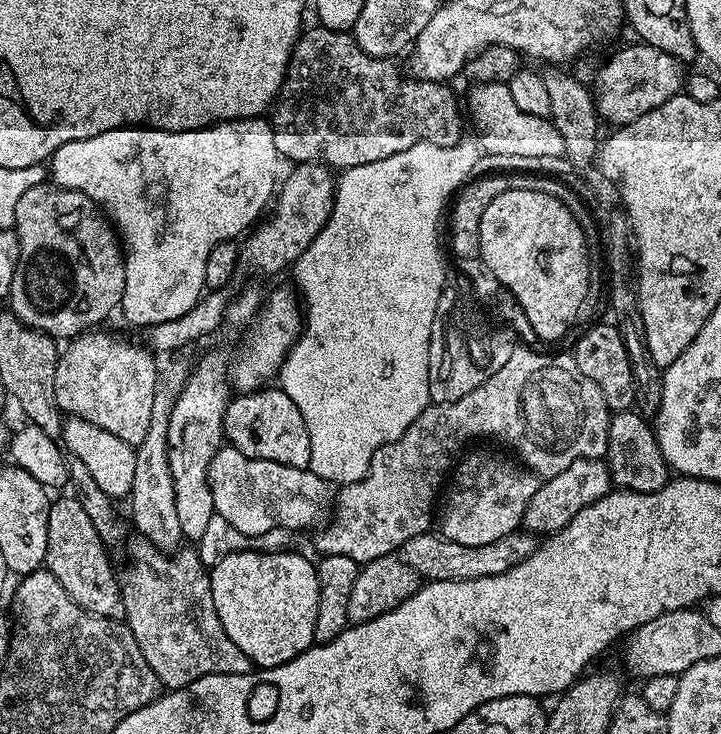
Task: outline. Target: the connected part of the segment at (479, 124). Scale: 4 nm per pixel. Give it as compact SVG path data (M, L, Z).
M486 82L472 84L468 92L467 115L472 115L476 127L475 139L481 153L509 155L511 157L541 157L543 155L564 155L562 134L553 126L551 119L526 114L519 109L514 98L510 98L507 83Z

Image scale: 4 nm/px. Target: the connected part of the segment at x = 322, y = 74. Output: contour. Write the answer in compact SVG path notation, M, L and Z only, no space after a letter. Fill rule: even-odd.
M319 24L313 25L313 28L305 29L295 44L291 54L291 60L288 63L287 70L284 72L283 86L280 87L280 93L277 96L277 102L270 110L270 123L274 136L275 150L279 157L292 160L291 163L313 164L323 163L328 167L336 170L353 168L354 166L364 166L367 163L380 162L385 158L390 158L393 154L400 154L403 150L417 145L418 142L428 141L434 145L454 146L463 139L462 118L463 113L459 112L456 104L456 98L453 92L448 88L449 85L441 81L434 80L417 80L407 78L408 81L400 74L396 63L391 57L380 58L373 57L362 51L351 33L336 32L328 27L322 27Z

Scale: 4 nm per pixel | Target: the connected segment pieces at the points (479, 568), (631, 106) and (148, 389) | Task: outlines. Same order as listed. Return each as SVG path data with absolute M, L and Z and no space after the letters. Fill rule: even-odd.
M517 530L506 534L506 538L498 538L498 542L486 542L486 546L462 546L462 542L450 542L439 534L425 534L410 538L399 548L398 555L416 571L417 577L425 581L473 580L474 578L490 578L494 574L502 574L510 570L518 562L530 558L538 547L538 540L527 530Z
M643 42L628 44L625 48L620 48L604 64L604 69L596 76L596 88L594 84L594 99L596 110L601 121L609 120L612 126L629 124L634 122L634 118L642 118L650 110L662 106L670 98L681 95L682 76L680 80L681 61L676 60L670 54L658 50L654 46Z
M104 330L81 332L68 349L59 353L54 374L54 394L61 413L110 430L122 442L138 445L146 438L158 360L147 347L115 340Z

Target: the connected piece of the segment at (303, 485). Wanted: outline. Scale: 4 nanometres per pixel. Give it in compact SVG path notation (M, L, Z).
M222 446L214 454L208 481L216 515L226 518L234 530L242 530L247 536L267 536L275 528L295 530L319 525L330 508L329 485L318 474L308 468L250 458L231 446Z

